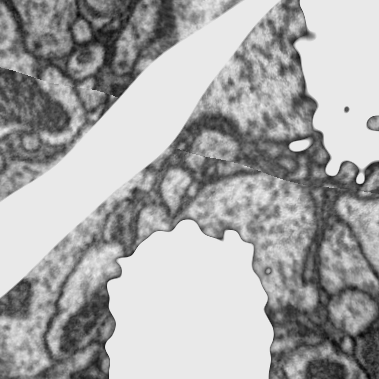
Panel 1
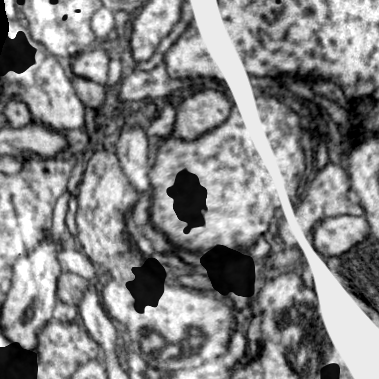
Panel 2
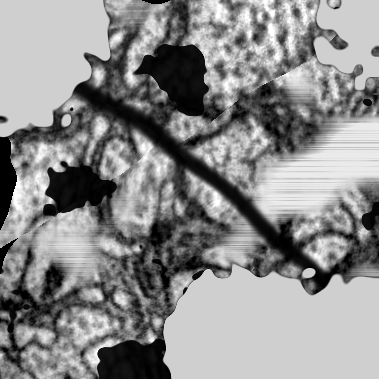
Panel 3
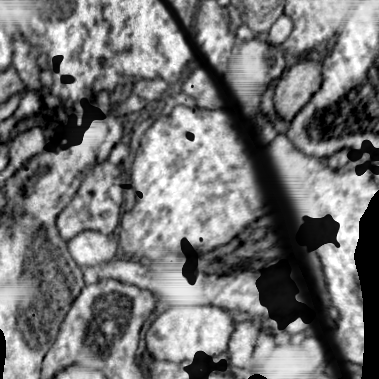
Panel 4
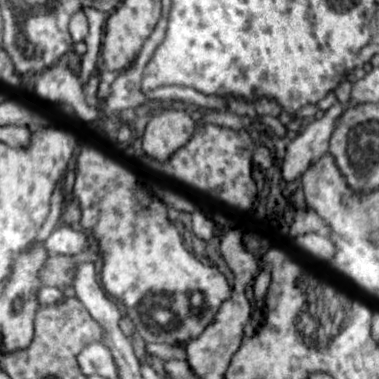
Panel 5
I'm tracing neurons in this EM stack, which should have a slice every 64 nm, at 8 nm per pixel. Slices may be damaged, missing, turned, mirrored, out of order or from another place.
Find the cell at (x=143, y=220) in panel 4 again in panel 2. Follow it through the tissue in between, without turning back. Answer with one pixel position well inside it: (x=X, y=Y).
(x=225, y=185)

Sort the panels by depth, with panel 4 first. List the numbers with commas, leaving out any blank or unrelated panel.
4, 1, 3, 2, 5

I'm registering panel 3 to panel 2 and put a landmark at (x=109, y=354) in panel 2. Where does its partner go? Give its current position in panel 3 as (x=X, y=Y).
(x=137, y=326)

